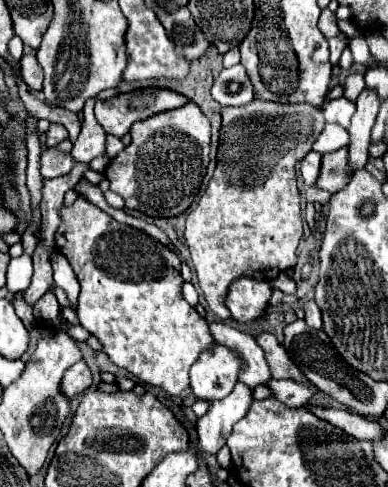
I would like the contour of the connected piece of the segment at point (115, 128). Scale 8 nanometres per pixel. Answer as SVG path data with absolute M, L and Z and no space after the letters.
M146 88L134 90L128 94L120 94L108 100L96 100L94 114L106 134L114 134L122 138L128 134L130 126L138 120L144 120L152 114L180 108L188 102L186 96L180 96L170 90L160 88Z

